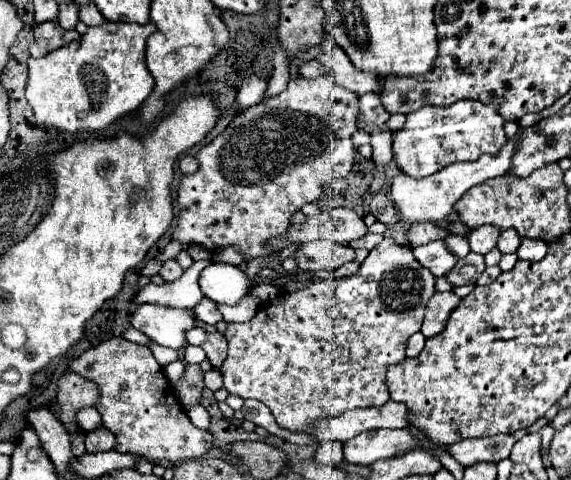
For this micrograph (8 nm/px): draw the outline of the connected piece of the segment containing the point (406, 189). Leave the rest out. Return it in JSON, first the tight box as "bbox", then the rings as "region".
{"bbox":[390,134,520,224],"region":[[[520,134],[512,136],[506,140],[506,146],[502,146],[502,152],[498,152],[498,156],[482,156],[476,162],[462,162],[462,164],[454,164],[454,166],[446,166],[446,170],[440,170],[431,176],[421,178],[410,178],[408,174],[398,174],[392,180],[390,186],[390,194],[392,200],[398,208],[400,220],[404,224],[414,224],[414,222],[440,222],[444,220],[454,208],[454,204],[460,200],[460,196],[470,190],[472,186],[478,186],[490,178],[498,178],[510,172],[512,166],[512,156],[518,148],[518,138]]]}

